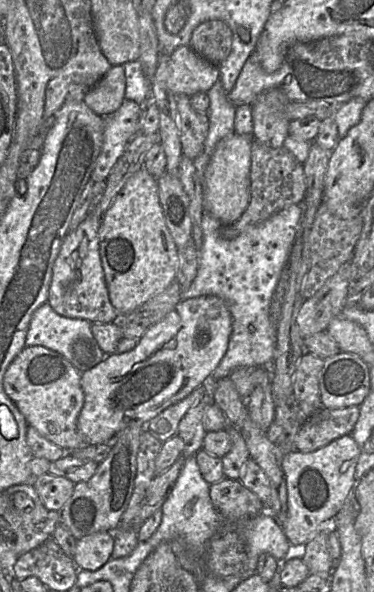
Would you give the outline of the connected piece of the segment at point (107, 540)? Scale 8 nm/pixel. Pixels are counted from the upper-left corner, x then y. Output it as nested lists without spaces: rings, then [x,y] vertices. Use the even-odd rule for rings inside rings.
[[[96,532],[76,541],[73,562],[79,570],[96,571],[110,560],[112,532]]]

